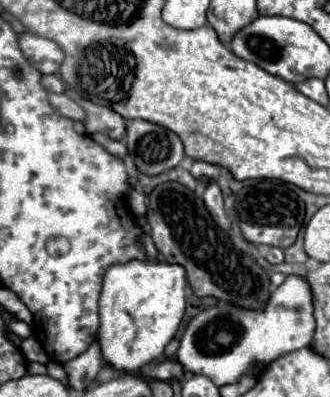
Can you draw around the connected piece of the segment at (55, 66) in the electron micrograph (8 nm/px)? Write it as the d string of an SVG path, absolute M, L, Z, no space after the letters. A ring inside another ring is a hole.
M23 32L17 38L23 56L29 60L33 68L37 68L43 74L55 74L59 70L65 54L53 40L35 36L31 32Z

